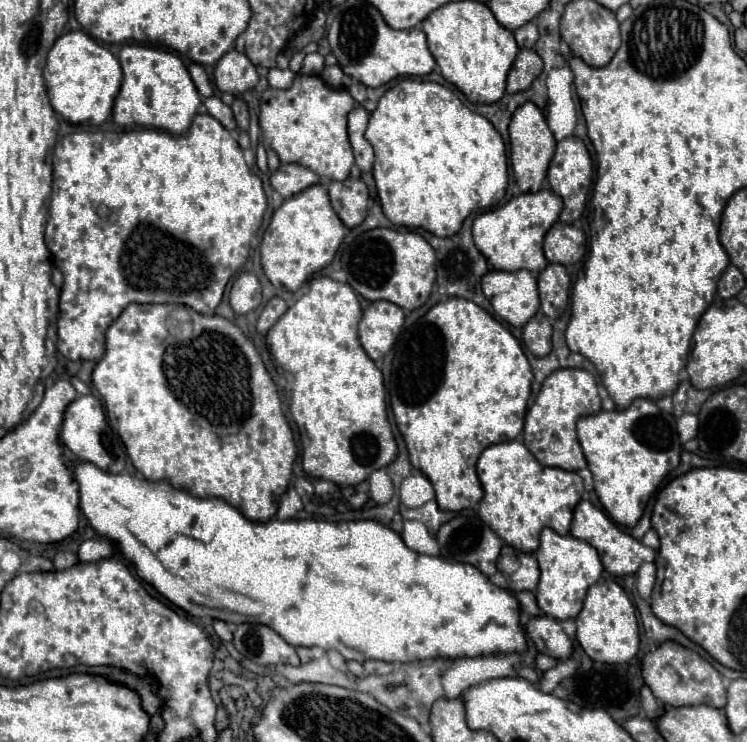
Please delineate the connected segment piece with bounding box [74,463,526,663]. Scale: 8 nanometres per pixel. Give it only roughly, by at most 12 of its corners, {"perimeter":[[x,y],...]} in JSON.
{"perimeter":[[78,463],[140,580],[298,647],[524,651],[518,601],[374,520],[246,519]]}

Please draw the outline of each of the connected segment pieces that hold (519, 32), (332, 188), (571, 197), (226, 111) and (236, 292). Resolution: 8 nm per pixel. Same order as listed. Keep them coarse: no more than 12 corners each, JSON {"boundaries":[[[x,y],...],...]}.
{"boundaries":[[[534,21],[514,31],[518,47],[532,49],[538,41]],[[362,179],[332,181],[328,195],[346,227],[368,213],[368,187]],[[582,139],[558,141],[548,183],[562,223],[582,215],[592,161]],[[218,97],[204,101],[208,113],[228,131],[236,129],[232,109]],[[244,271],[230,291],[236,313],[254,311],[262,303],[258,279]]]}

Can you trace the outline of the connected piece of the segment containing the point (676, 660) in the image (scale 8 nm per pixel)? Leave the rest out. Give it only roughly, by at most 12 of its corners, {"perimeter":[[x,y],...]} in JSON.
{"perimeter":[[664,641],[642,677],[664,705],[726,705],[722,675]]}

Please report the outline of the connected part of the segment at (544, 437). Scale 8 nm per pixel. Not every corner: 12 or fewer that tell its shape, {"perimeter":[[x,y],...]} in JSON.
{"perimeter":[[556,369],[526,413],[524,445],[542,465],[587,464],[576,421],[598,411],[596,379]]}

